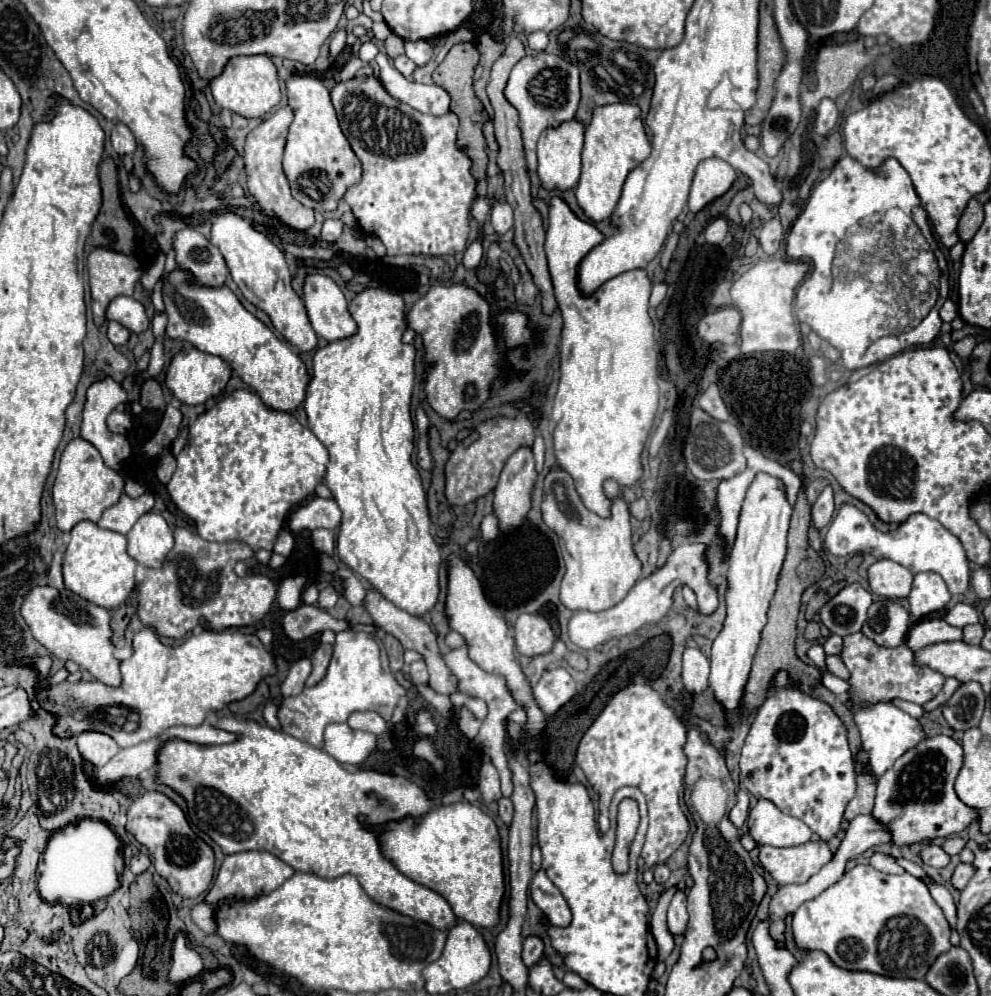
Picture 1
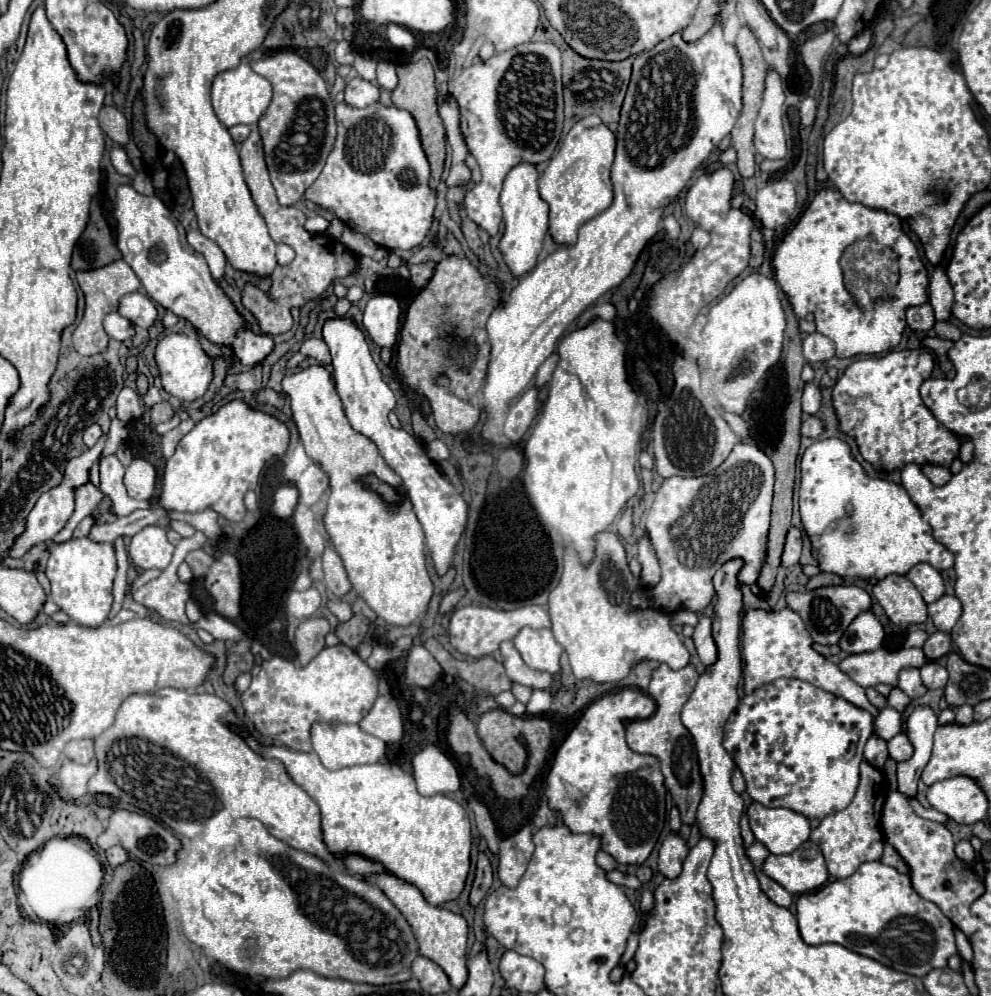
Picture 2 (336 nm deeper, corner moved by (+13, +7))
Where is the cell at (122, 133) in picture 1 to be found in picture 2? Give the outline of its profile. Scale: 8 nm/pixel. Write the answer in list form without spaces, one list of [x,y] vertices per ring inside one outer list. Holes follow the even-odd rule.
[[[104,105],[100,115],[98,115],[98,121],[100,121],[100,127],[102,131],[116,143],[120,145],[126,145],[130,135],[128,135],[128,123],[126,123],[126,117],[116,109],[116,107],[108,107]]]

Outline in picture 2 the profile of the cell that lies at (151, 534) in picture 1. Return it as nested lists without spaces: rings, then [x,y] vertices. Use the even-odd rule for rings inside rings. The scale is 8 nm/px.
[[[150,525],[138,531],[128,547],[128,555],[136,567],[142,569],[166,569],[172,561],[174,545],[166,539],[166,531],[162,527]]]

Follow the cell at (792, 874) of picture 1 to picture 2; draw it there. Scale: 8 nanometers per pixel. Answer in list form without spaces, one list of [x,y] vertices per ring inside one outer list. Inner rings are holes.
[[[806,841],[790,855],[770,855],[764,863],[764,873],[792,895],[820,889],[830,877],[824,855],[814,841]]]

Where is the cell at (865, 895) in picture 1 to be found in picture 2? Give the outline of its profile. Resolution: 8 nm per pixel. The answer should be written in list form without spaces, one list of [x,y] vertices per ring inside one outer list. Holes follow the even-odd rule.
[[[880,861],[862,863],[852,877],[804,893],[796,903],[796,919],[800,935],[808,945],[838,943],[850,951],[872,957],[886,967],[916,977],[946,967],[948,959],[958,953],[950,919],[912,889],[908,875],[900,875],[894,867]]]

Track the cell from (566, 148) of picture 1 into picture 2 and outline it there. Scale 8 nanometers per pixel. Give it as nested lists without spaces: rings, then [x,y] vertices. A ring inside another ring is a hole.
[[[530,163],[516,165],[504,179],[500,205],[504,211],[504,235],[498,243],[498,249],[504,257],[514,279],[520,279],[524,273],[532,271],[538,263],[542,251],[542,241],[548,231],[548,205],[538,195],[538,171]]]

